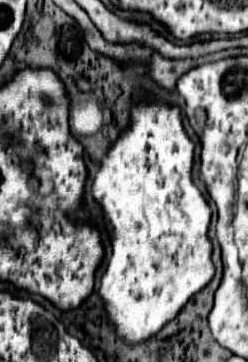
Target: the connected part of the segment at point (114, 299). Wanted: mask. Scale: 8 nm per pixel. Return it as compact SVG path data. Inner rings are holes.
M147 97L131 109L129 129L109 149L93 181L93 197L103 205L113 225L113 255L101 277L99 293L109 321L117 327L117 335L127 345L155 335L165 323L175 319L183 305L215 275L211 241L207 237L211 209L191 181L193 149L195 145L181 125L179 107L167 107Z

